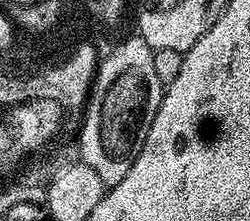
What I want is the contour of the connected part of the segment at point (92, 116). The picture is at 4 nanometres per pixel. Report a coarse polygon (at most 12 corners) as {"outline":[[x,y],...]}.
{"outline":[[138,36],[99,59],[80,158],[118,184],[164,95]]}

